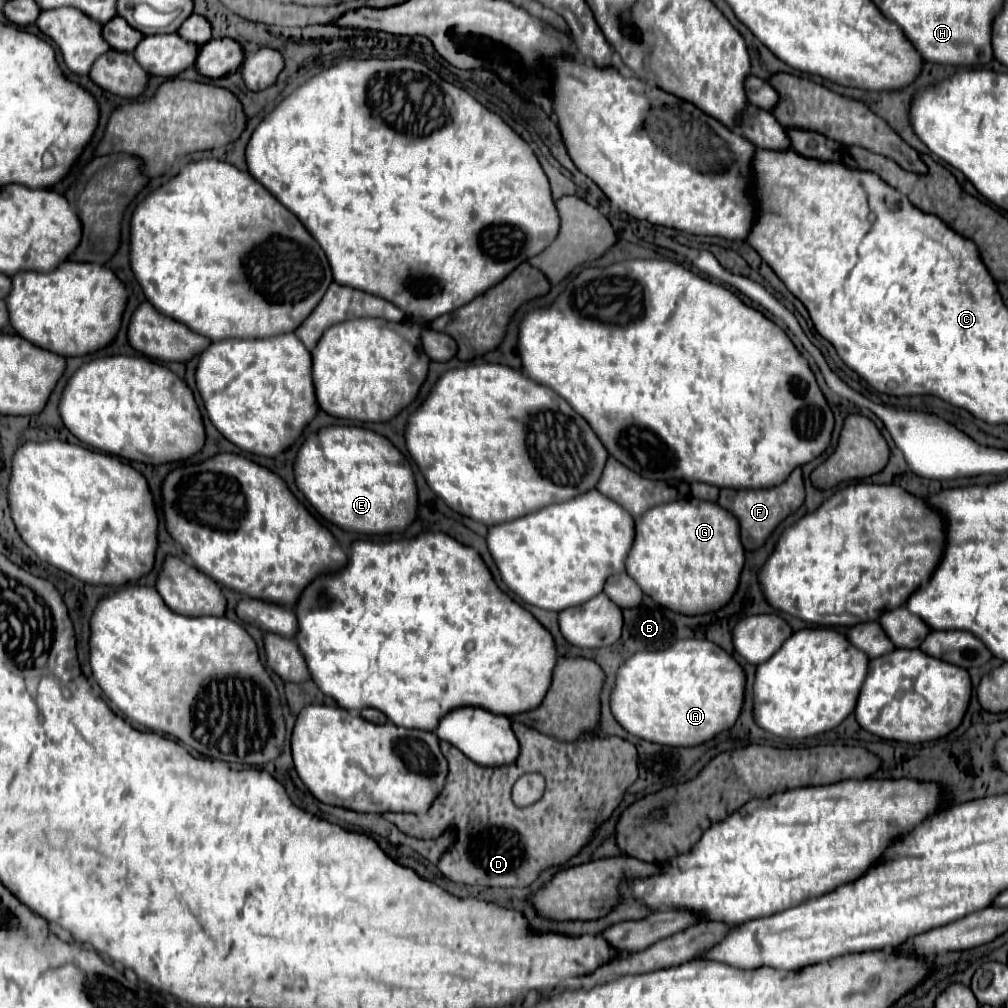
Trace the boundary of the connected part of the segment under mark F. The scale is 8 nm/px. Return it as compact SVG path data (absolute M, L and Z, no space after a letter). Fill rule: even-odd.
M796 468L784 482L780 482L774 488L760 488L760 490L728 490L722 488L720 496L718 496L718 504L726 510L730 510L738 524L740 524L740 540L742 546L746 550L758 548L760 544L764 544L764 540L768 538L768 534L796 508L800 508L800 504L804 502L804 482L802 482L802 472L800 468Z

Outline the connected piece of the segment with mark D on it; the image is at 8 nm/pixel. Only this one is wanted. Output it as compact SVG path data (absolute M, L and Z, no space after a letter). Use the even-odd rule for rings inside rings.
M514 722L512 730L520 742L520 754L512 764L504 766L480 766L464 756L458 748L448 742L440 742L442 754L448 760L448 776L442 792L432 802L426 814L382 814L388 822L398 826L400 832L414 836L414 838L438 838L444 830L452 828L456 838L450 848L438 860L438 870L450 878L452 882L462 884L480 884L480 886L530 886L540 870L556 864L564 864L570 856L574 856L592 836L594 826L598 826L604 818L612 814L612 810L620 804L624 790L638 778L638 758L636 748L628 740L618 736L604 736L604 734L590 734L584 732L582 738L576 742L560 742L552 736L540 734L534 728ZM526 772L540 772L546 778L546 792L544 796L526 808L518 808L512 798L510 790L514 782Z

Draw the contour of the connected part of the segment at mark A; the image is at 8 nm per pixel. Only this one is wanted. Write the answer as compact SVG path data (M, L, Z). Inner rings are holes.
M686 638L664 650L636 652L624 660L610 694L616 722L630 734L664 744L696 746L728 730L742 708L744 670L720 646L708 640Z

